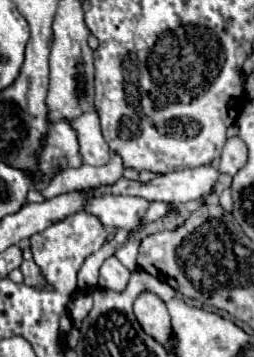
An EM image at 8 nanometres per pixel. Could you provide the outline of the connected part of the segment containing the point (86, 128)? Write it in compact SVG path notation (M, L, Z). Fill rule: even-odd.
M97 110L85 112L77 116L75 120L71 120L71 128L75 130L77 140L79 140L79 154L83 158L83 164L103 166L109 162L111 150L107 142L103 140Z

